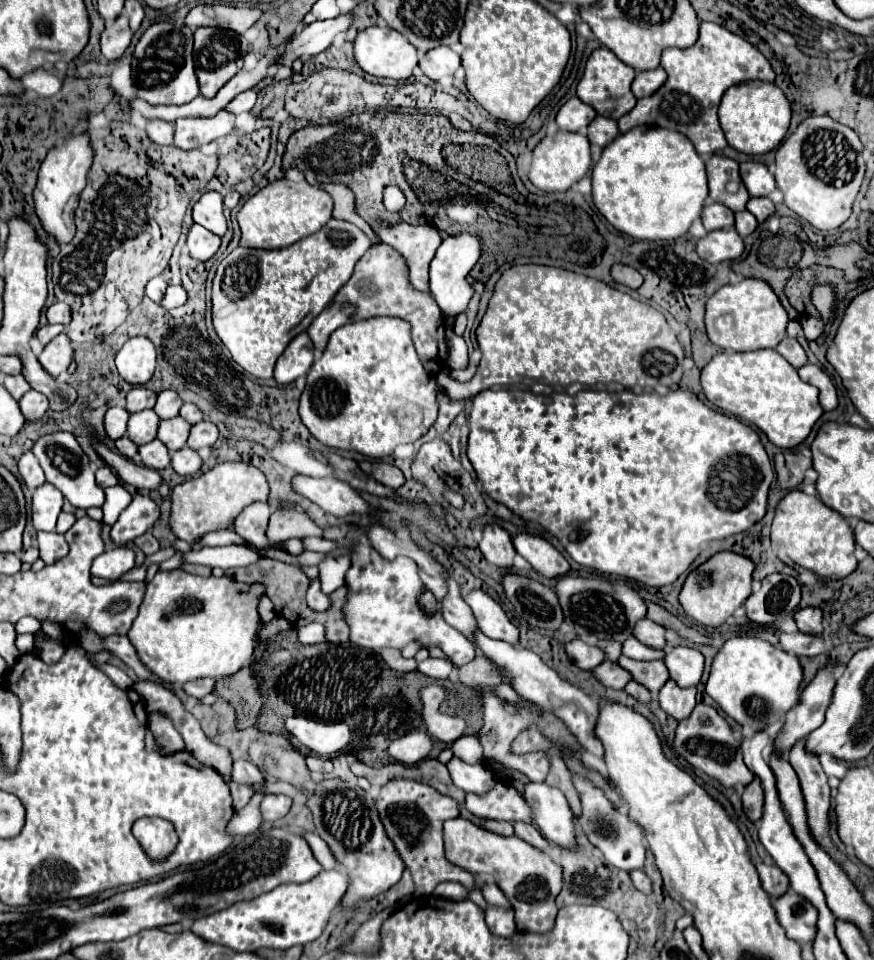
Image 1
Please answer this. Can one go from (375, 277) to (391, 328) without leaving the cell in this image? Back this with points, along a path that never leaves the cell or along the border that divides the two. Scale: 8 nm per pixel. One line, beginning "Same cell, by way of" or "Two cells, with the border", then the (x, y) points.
Two cells, with the border (335, 332), (339, 327), (354, 320), (367, 320), (376, 316), (400, 317), (408, 322), (408, 324), (411, 324), (412, 340), (417, 355), (427, 370)

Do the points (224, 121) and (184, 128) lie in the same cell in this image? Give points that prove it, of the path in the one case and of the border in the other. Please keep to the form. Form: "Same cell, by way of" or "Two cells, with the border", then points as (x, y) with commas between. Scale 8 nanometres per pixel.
Same cell, by way of (204, 128)

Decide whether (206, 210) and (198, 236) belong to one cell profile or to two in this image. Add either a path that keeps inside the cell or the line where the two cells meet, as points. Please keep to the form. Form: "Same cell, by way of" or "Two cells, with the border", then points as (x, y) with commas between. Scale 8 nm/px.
Two cells, with the border (195, 223), (202, 225), (205, 229), (221, 238)

